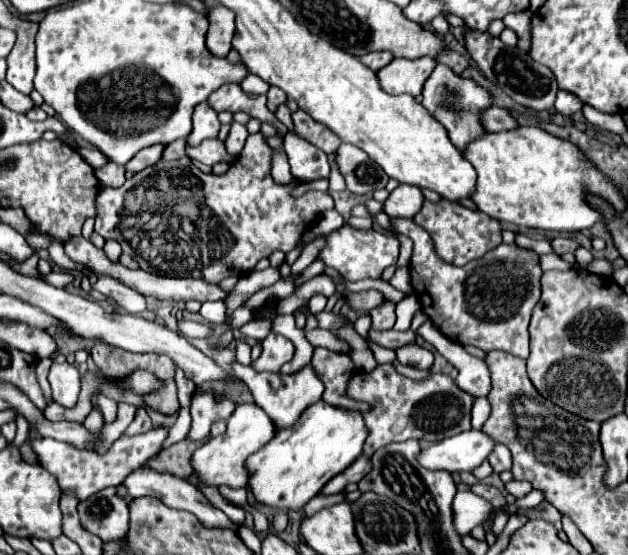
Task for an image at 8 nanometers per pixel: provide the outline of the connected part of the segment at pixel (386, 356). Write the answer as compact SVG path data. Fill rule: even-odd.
M368 340L367 342L371 348L371 352L373 352L373 356L375 356L375 360L377 360L379 364L383 364L383 362L393 362L393 360L395 360L395 350L383 348L383 346L379 346L379 344L374 344Z

